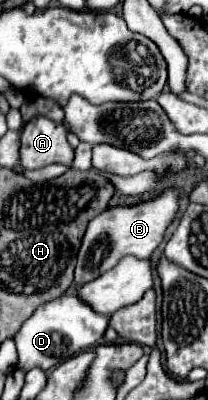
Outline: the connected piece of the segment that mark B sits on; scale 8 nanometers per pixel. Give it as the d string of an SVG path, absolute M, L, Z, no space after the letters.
M169 186L159 198L131 206L131 208L109 208L103 214L95 216L91 224L87 226L87 232L83 236L83 244L77 252L77 266L75 266L75 284L85 284L95 280L97 276L111 270L123 256L135 256L135 258L149 258L153 250L163 242L165 230L175 218L175 212L179 208L179 194Z

